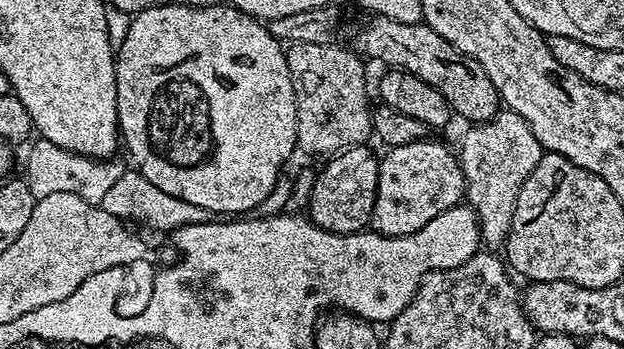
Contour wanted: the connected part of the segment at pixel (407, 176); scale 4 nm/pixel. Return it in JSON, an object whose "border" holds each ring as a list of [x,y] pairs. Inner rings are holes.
{"border":[[[425,138],[415,140],[406,146],[389,148],[379,157],[380,169],[378,170],[378,190],[376,191],[376,201],[372,211],[371,227],[379,232],[381,236],[409,236],[426,222],[438,218],[442,210],[453,208],[456,204],[465,199],[464,175],[460,169],[460,161],[455,151],[448,152],[444,144],[439,144],[436,140]]]}

